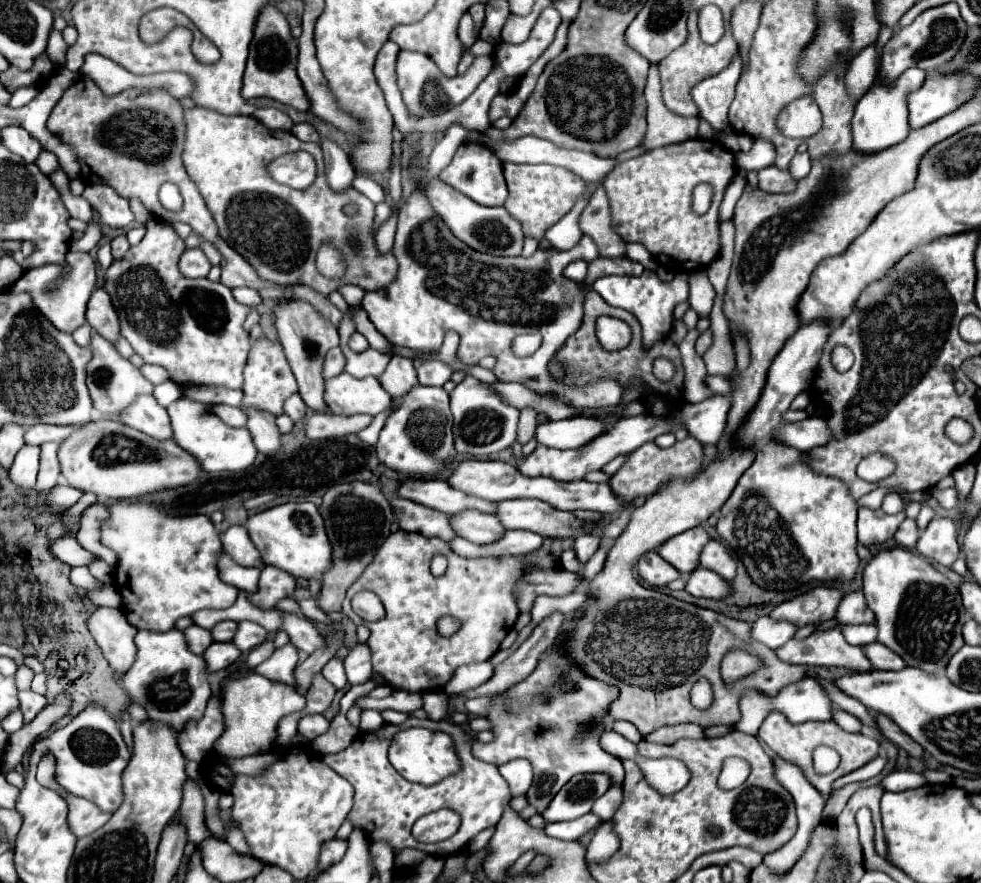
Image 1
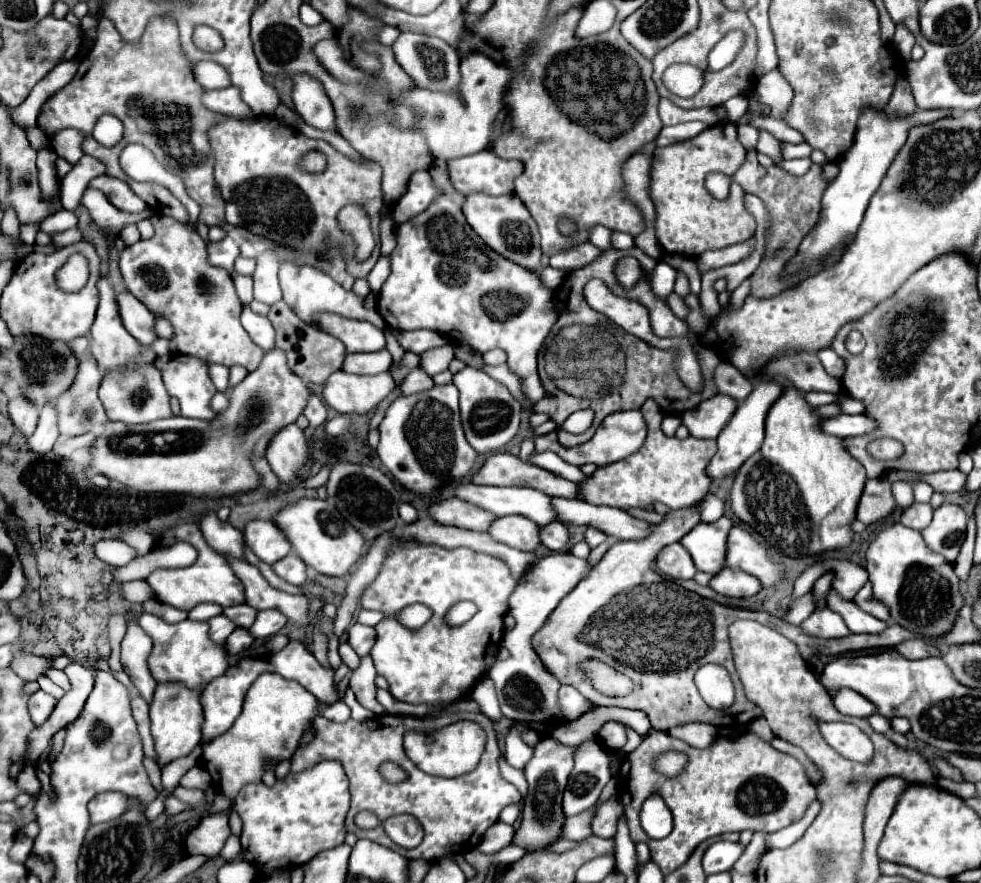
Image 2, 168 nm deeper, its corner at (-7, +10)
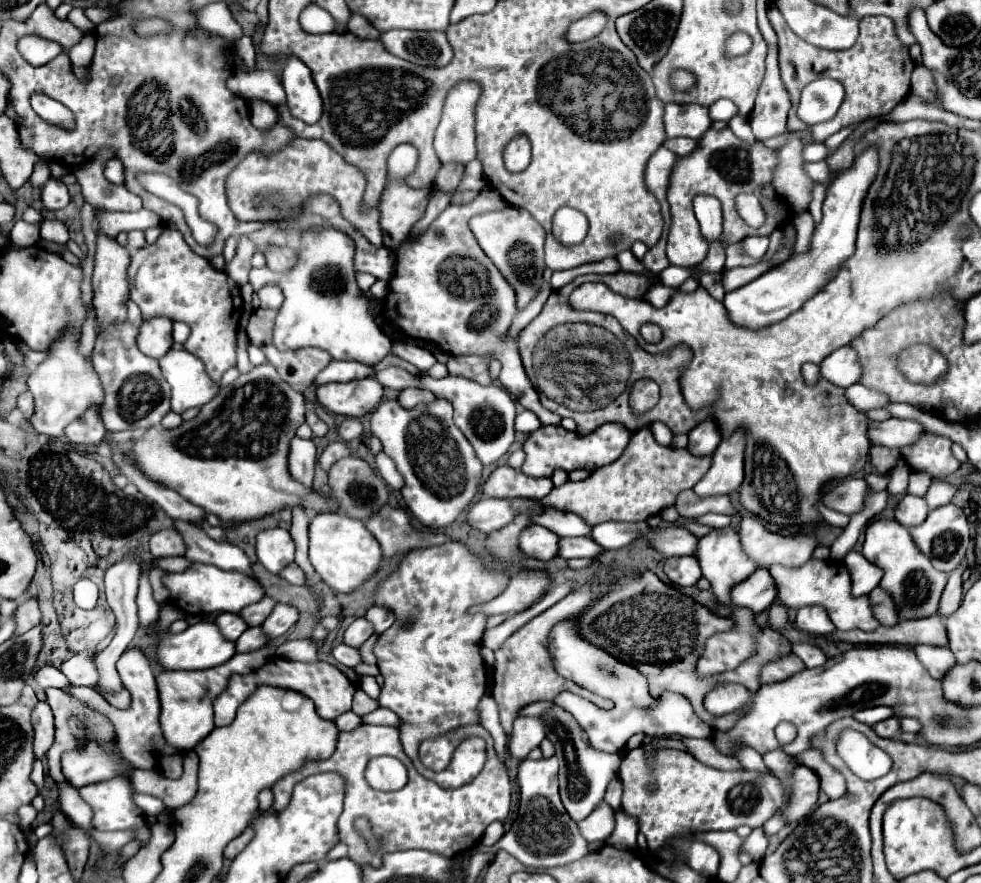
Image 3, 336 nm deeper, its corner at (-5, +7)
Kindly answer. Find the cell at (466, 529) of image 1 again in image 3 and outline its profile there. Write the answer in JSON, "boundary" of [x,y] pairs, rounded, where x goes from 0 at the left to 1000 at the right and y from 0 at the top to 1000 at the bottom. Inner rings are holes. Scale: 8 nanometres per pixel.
{"boundary":[[[540,595],[532,601],[530,622],[538,631],[546,631],[550,635],[561,635],[569,631],[569,613],[571,608],[552,595]]]}

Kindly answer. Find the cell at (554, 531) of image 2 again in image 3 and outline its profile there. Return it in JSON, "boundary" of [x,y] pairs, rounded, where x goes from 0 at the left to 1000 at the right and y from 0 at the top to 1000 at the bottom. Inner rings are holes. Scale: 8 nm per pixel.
{"boundary":[[[589,608],[589,610],[571,610],[571,631],[585,633],[585,631],[599,631],[608,633],[616,622],[601,608]]]}

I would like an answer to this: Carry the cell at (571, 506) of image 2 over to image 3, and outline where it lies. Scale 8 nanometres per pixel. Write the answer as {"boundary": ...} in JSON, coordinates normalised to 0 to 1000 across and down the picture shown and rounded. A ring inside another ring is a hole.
{"boundary":[[[679,597],[679,599],[661,599],[659,604],[661,615],[671,622],[677,631],[685,631],[685,629],[707,629],[709,619],[712,619],[712,608],[705,606],[703,601],[695,599],[695,597]]]}

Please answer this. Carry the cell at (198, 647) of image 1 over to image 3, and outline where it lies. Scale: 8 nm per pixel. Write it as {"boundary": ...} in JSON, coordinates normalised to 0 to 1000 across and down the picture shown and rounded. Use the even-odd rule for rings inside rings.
{"boundary":[[[224,694],[220,699],[220,708],[224,710],[226,719],[234,726],[241,726],[253,712],[251,703],[243,694]]]}

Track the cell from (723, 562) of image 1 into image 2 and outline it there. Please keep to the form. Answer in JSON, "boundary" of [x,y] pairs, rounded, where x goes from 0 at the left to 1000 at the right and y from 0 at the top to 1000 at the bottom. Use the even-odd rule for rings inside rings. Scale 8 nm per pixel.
{"boundary":[[[748,596],[740,614],[740,641],[771,652],[777,664],[787,664],[793,659],[797,643],[783,632],[782,616],[778,613],[767,599]]]}

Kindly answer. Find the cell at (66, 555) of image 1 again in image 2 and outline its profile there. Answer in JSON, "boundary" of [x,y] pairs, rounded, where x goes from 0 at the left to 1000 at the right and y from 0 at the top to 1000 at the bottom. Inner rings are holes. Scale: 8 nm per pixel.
{"boundary":[[[100,612],[96,614],[96,630],[112,641],[126,641],[139,632],[139,625],[122,612]]]}

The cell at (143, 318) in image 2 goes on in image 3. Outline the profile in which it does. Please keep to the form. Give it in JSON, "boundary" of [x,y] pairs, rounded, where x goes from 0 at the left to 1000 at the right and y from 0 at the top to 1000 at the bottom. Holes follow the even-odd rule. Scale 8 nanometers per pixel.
{"boundary":[[[159,359],[153,364],[145,364],[143,368],[143,379],[141,379],[141,393],[145,395],[145,400],[149,400],[151,404],[163,407],[165,402],[169,402],[175,393],[175,366],[173,361],[167,359]]]}

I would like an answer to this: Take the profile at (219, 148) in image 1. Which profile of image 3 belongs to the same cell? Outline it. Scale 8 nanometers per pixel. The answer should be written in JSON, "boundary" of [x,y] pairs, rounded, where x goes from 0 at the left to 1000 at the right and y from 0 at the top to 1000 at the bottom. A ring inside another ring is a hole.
{"boundary":[[[300,157],[292,169],[279,178],[267,178],[255,173],[230,203],[232,232],[247,250],[285,250],[298,246],[316,219],[336,219],[349,234],[349,243],[365,257],[375,273],[389,277],[387,241],[385,237],[371,237],[371,212],[373,203],[367,191],[349,182],[349,178],[326,157]]]}

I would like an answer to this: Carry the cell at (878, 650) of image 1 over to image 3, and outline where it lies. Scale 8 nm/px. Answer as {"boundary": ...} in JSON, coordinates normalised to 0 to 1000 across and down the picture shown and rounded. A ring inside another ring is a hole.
{"boundary":[[[934,730],[932,737],[936,740],[936,746],[940,753],[948,760],[952,769],[960,769],[972,753],[975,744],[966,733],[952,733],[952,730]]]}

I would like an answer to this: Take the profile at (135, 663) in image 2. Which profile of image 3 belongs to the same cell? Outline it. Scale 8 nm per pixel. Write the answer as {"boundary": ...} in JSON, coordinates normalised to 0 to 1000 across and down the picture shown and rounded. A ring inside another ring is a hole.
{"boundary":[[[133,735],[133,737],[128,737],[122,744],[118,757],[126,778],[130,780],[134,787],[133,801],[128,804],[115,801],[103,787],[94,785],[92,778],[69,778],[65,783],[71,785],[71,787],[75,787],[75,789],[80,789],[82,794],[94,798],[94,802],[112,812],[112,817],[116,817],[118,832],[122,837],[120,851],[124,853],[124,857],[128,857],[135,864],[137,871],[153,871],[153,873],[159,873],[165,880],[181,882],[186,878],[188,851],[181,851],[179,846],[171,844],[169,837],[167,837],[167,832],[165,832],[165,826],[163,826],[163,789],[161,789],[159,776],[155,778],[155,773],[153,773],[153,769],[157,769],[157,762],[153,758],[151,746],[147,744],[145,737]]]}

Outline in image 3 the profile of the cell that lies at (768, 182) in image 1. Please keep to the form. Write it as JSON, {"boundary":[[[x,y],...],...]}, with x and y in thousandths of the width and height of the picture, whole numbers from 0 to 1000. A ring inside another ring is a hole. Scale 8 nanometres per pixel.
{"boundary":[[[836,182],[836,185],[822,185],[822,194],[824,194],[824,198],[826,198],[830,205],[842,207],[842,210],[846,210],[846,207],[850,205],[850,200],[852,200],[852,198],[846,194],[846,189],[844,189],[842,182]]]}

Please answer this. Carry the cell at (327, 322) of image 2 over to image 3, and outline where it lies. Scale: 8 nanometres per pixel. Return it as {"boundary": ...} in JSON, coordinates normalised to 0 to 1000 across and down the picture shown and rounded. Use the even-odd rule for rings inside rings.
{"boundary":[[[316,257],[306,268],[306,282],[304,293],[298,305],[294,307],[277,307],[273,302],[257,305],[255,309],[255,323],[259,330],[271,325],[271,323],[283,323],[290,332],[290,343],[283,350],[281,368],[279,368],[279,391],[283,395],[310,395],[310,393],[324,393],[338,402],[338,407],[345,409],[365,409],[373,413],[383,413],[393,400],[398,400],[398,382],[383,368],[379,350],[377,350],[377,336],[375,332],[367,330],[363,320],[363,305],[361,305],[361,273],[336,257]]]}

